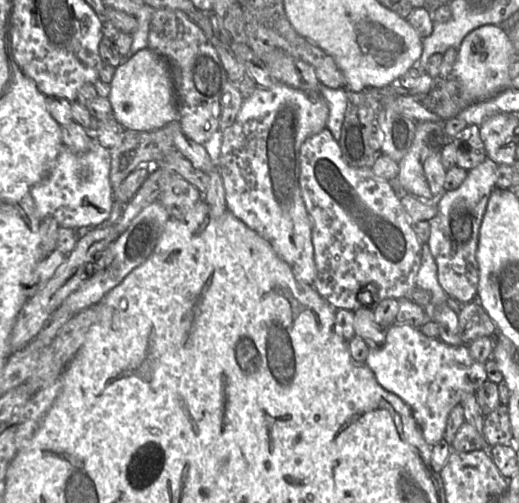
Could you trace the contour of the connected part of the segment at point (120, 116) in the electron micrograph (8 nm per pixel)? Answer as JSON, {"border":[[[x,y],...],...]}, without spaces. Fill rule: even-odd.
{"border":[[[149,48],[139,50],[116,67],[108,98],[114,118],[125,130],[149,132],[179,121],[171,66]]]}

